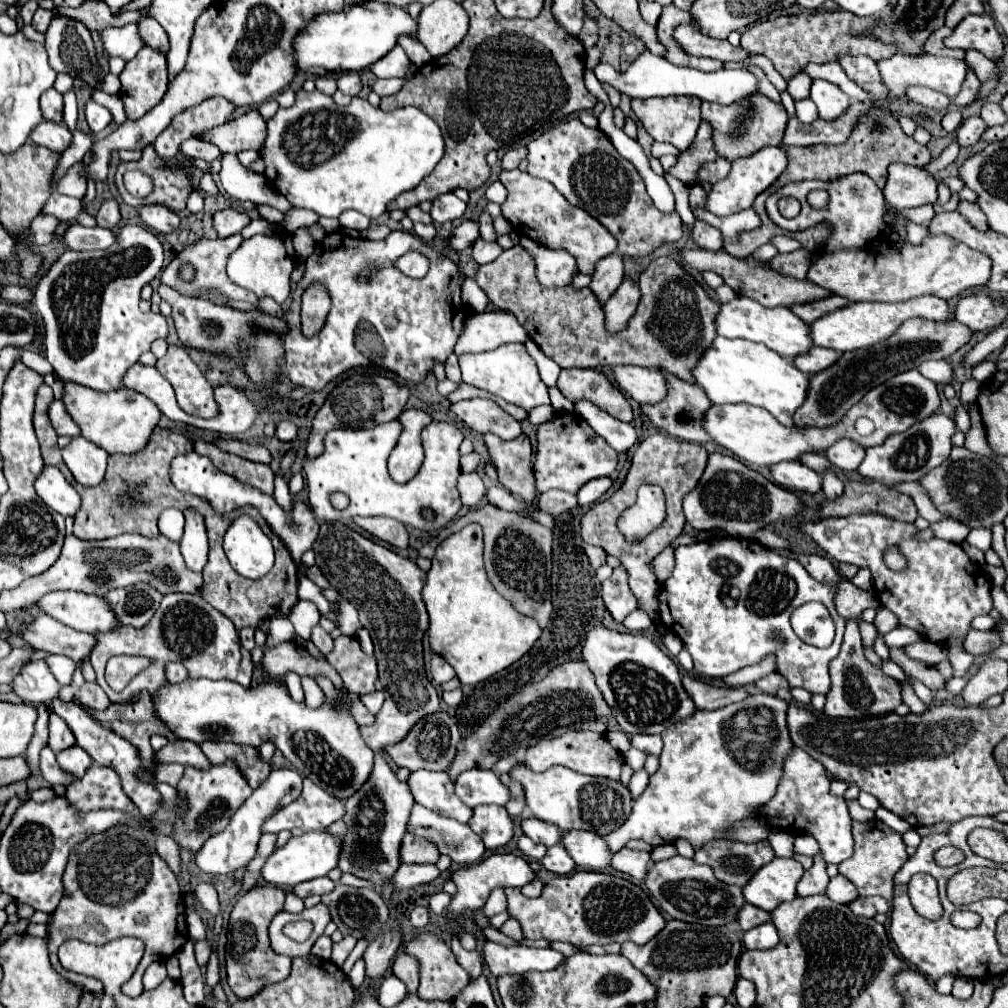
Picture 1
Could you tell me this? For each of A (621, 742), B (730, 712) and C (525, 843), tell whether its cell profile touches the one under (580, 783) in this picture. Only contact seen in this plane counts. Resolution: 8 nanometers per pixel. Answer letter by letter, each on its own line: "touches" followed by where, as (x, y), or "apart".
A: apart
B: touches (623, 822)
C: apart

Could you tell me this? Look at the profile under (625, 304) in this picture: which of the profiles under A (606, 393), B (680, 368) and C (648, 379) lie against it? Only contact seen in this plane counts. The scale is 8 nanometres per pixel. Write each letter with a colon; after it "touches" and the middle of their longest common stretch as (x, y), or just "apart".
A: apart
B: touches (627, 320)
C: apart

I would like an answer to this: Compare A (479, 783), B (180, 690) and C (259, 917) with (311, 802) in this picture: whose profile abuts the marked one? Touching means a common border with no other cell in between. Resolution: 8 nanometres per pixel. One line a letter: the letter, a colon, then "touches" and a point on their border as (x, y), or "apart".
A: apart
B: touches (323, 788)
C: apart

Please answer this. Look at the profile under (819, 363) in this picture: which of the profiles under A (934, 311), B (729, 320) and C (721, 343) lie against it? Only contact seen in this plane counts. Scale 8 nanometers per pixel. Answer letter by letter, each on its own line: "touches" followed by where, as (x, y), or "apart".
A: touches (828, 348)
B: touches (803, 353)
C: touches (799, 369)

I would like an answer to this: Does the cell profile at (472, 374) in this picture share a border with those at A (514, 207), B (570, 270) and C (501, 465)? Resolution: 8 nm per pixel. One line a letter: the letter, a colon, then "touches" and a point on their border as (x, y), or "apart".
A: apart
B: apart
C: apart

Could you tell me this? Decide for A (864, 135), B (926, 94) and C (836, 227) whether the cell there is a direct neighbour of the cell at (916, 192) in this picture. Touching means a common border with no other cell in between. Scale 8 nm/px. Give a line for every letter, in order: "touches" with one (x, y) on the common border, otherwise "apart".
A: touches (899, 162)
B: apart
C: touches (883, 195)

